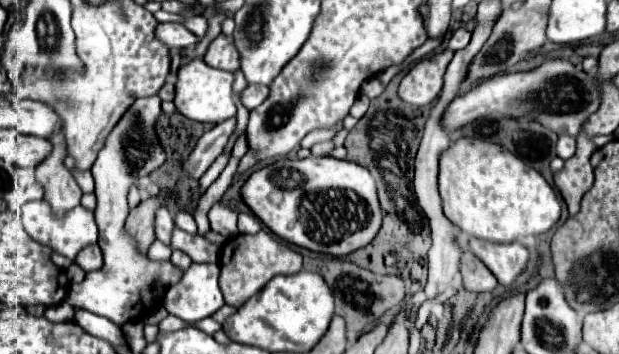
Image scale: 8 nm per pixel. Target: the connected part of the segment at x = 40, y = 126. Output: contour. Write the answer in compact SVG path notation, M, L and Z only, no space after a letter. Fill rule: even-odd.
M32 99L20 101L18 115L20 115L20 123L16 125L16 129L26 135L46 137L52 135L52 131L58 129L58 125L62 125L60 117L54 111L48 111L40 101L32 101Z

